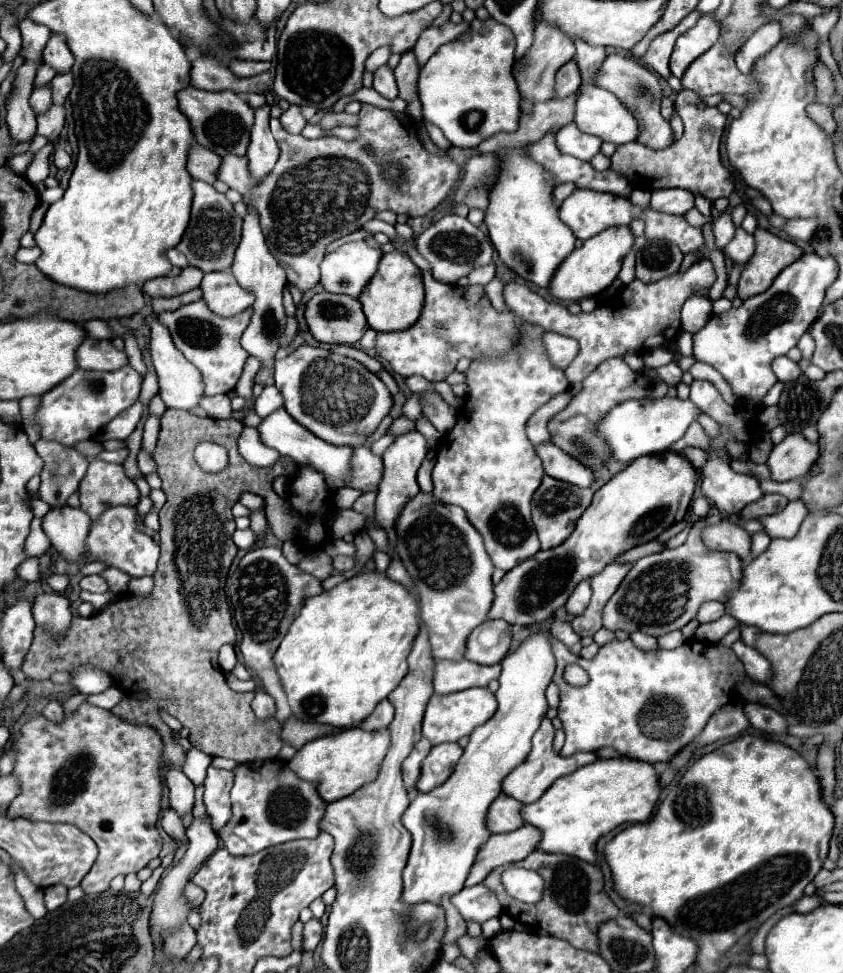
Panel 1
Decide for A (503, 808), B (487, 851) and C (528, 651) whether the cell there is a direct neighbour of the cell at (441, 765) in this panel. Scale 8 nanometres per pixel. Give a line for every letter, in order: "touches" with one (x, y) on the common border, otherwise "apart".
A: apart
B: apart
C: touches (446, 780)

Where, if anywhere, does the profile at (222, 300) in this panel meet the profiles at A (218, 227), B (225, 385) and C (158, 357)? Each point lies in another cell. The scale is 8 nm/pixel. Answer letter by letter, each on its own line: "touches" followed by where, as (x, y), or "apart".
A: touches (216, 271)
B: touches (220, 314)
C: apart

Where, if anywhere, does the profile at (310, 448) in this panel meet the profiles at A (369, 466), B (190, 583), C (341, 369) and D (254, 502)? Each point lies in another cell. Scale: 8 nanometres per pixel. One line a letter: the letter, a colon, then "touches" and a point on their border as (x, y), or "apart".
A: touches (350, 467)
B: touches (291, 458)
C: touches (314, 433)
D: apart

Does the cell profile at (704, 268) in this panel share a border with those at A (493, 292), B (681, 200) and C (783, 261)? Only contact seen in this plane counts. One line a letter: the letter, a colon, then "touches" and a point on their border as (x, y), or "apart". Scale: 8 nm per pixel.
A: touches (503, 297)
B: apart
C: apart

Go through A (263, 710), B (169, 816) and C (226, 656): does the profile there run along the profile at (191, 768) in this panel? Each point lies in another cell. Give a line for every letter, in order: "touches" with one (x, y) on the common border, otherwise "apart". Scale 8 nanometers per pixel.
A: apart
B: apart
C: apart

